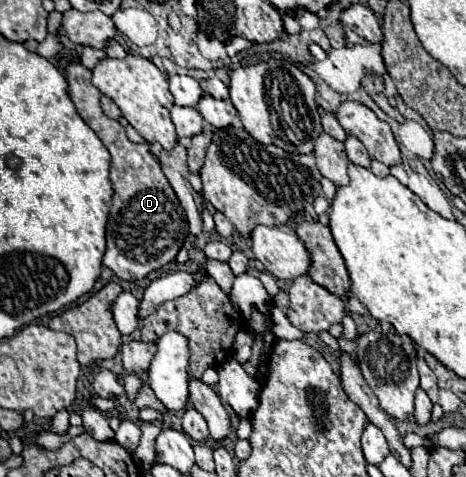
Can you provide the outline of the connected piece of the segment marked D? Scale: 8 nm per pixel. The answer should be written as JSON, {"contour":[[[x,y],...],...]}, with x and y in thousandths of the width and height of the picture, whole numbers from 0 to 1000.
{"contour":[[[148,132],[139,140],[144,153],[144,195],[152,203],[152,212],[161,216],[165,237],[174,241],[174,249],[208,279],[208,287],[221,296],[221,304],[230,308],[230,317],[238,321],[238,384],[242,384],[242,430],[234,442],[234,468],[230,468],[230,526],[221,539],[221,556],[234,560],[255,585],[264,589],[303,589],[311,585],[324,568],[354,560],[363,547],[376,543],[376,535],[384,530],[388,514],[397,509],[401,493],[406,493],[406,472],[401,472],[401,455],[397,442],[384,426],[384,417],[376,413],[358,371],[345,358],[341,338],[320,321],[320,304],[315,300],[281,300],[268,283],[268,270],[255,254],[242,254],[234,245],[221,241],[217,224],[212,224],[212,203],[217,191],[208,182],[200,182],[195,174],[195,149],[187,140],[178,140],[174,132]]]}

